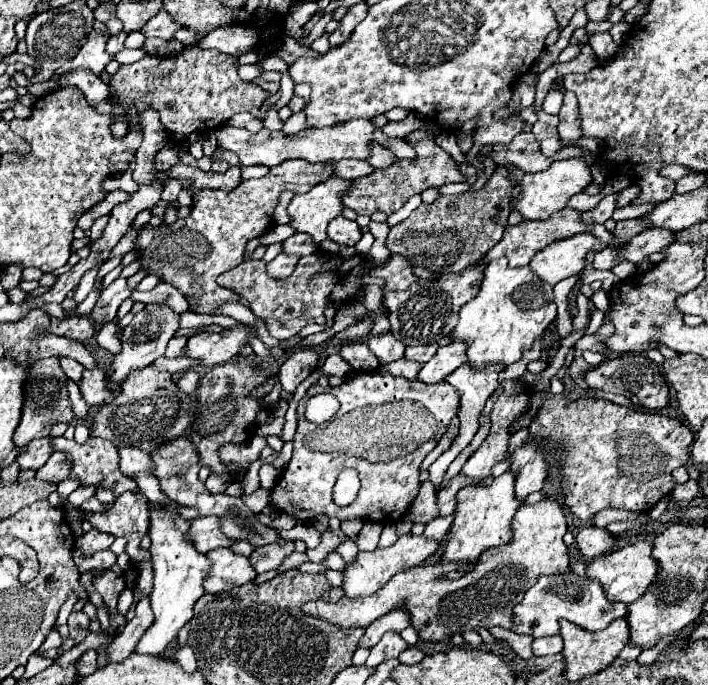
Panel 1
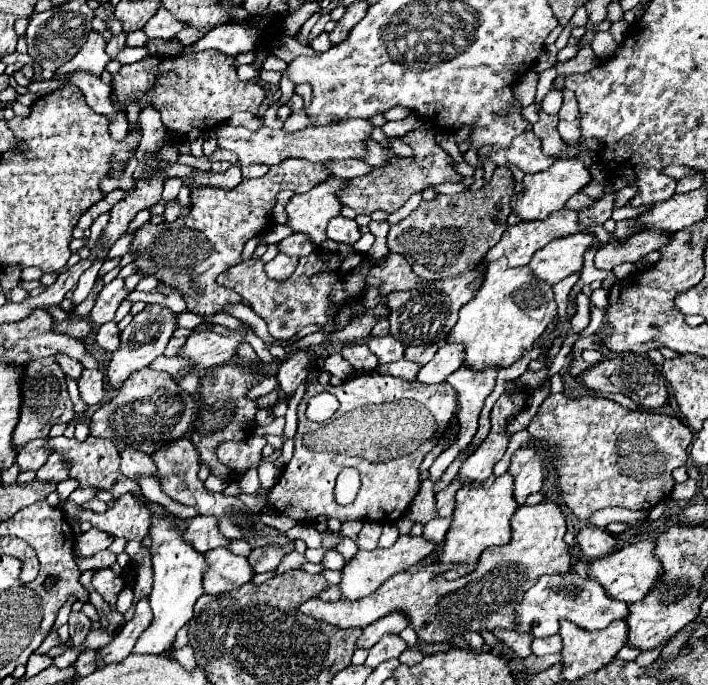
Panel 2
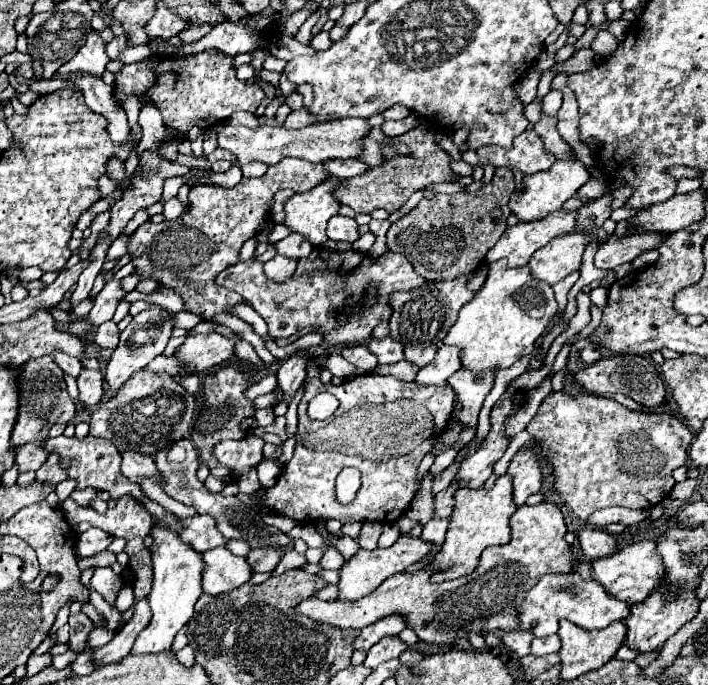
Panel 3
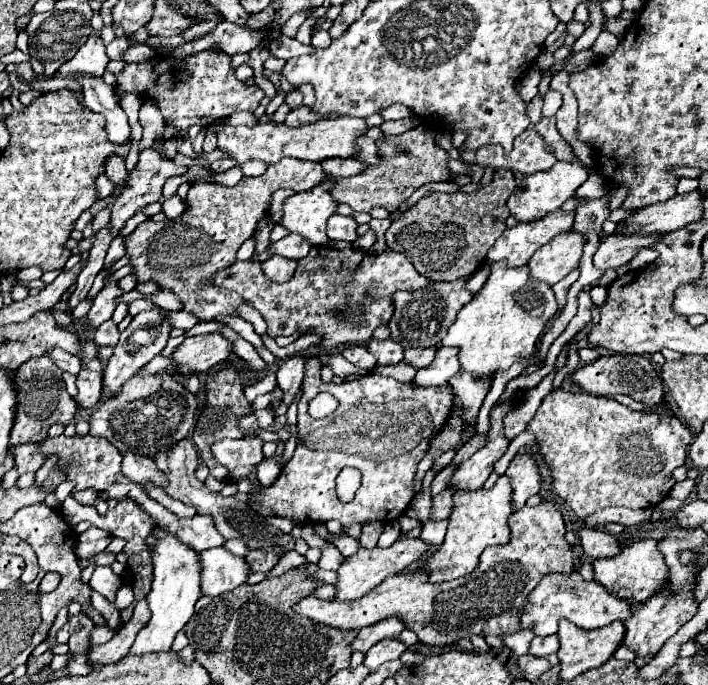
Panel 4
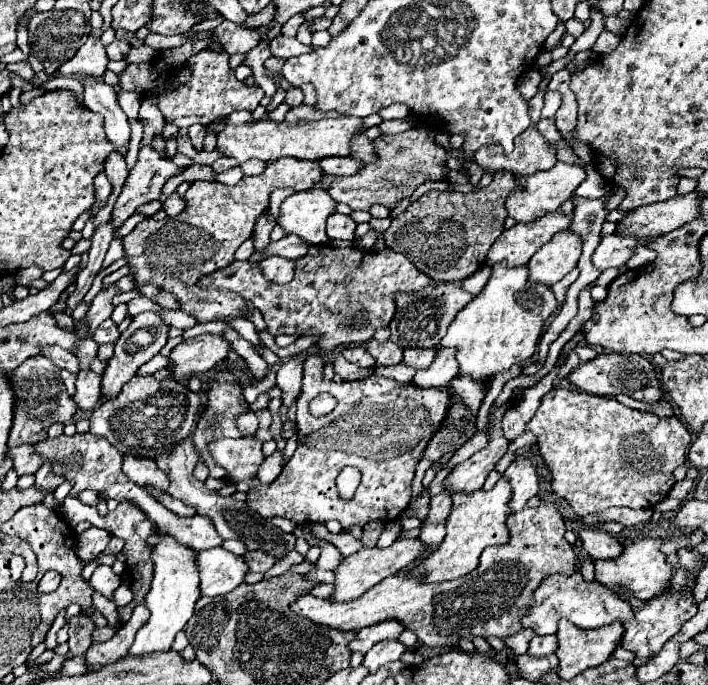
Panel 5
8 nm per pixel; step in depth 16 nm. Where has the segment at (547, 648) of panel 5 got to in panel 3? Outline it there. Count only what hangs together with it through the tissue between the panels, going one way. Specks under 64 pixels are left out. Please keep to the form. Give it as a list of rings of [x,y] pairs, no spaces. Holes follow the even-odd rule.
[[[546,636],[546,638],[534,638],[532,646],[530,646],[530,654],[534,656],[548,656],[560,650],[560,638],[554,636]]]

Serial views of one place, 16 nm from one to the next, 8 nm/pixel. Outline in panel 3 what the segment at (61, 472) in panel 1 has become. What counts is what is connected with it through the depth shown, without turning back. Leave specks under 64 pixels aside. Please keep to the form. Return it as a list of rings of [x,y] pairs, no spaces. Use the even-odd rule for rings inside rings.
[[[48,456],[44,466],[36,472],[36,482],[48,484],[48,486],[58,486],[60,482],[64,482],[66,476],[64,472],[60,472],[60,468],[56,468],[56,464],[58,464],[56,456]]]

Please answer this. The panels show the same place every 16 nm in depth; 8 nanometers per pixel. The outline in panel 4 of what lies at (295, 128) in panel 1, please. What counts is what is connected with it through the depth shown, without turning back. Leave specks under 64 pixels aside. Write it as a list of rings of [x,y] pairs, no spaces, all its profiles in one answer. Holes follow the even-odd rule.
[[[302,106],[296,110],[290,110],[286,116],[286,124],[288,126],[300,126],[300,124],[308,124],[320,120],[320,112],[314,112],[310,106]]]

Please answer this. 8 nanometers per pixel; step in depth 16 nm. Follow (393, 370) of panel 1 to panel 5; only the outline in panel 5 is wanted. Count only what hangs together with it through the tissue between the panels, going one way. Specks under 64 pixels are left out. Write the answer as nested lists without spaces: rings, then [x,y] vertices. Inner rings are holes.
[[[398,364],[392,368],[376,368],[376,374],[382,374],[386,378],[396,378],[396,382],[400,382],[400,384],[408,384],[412,380],[412,376],[416,374],[416,370],[408,368],[404,364]]]

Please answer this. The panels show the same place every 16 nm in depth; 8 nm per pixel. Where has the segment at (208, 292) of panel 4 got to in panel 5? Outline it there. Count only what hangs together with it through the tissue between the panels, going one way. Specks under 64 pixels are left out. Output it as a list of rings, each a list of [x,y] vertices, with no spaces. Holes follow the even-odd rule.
[[[278,158],[266,164],[266,170],[258,176],[242,176],[242,180],[234,186],[226,186],[220,182],[204,182],[196,180],[190,184],[184,194],[186,208],[174,216],[164,220],[154,220],[152,216],[144,218],[128,236],[122,238],[124,258],[128,260],[130,274],[134,276],[136,286],[148,282],[158,286],[164,292],[176,296],[176,284],[184,286],[182,302],[188,306],[186,314],[194,316],[198,324],[226,320],[226,318],[242,318],[242,300],[238,294],[228,290],[212,290],[204,292],[196,288],[196,280],[212,270],[224,268],[234,260],[236,248],[252,236],[252,228],[256,216],[268,208],[270,192],[276,188],[290,186],[294,190],[308,190],[322,176],[322,168],[318,162],[296,160],[296,158]],[[146,270],[146,272],[136,272]]]

